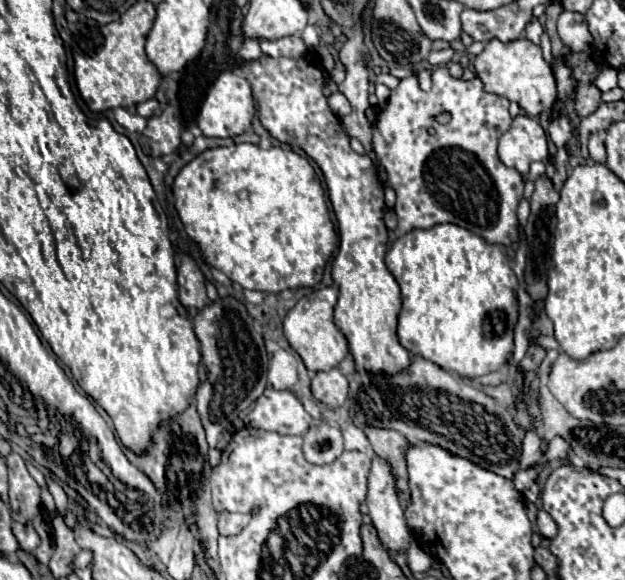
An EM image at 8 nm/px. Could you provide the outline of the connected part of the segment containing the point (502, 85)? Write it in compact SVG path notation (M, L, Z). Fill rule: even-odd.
M520 38L506 44L500 40L490 40L486 48L474 58L474 68L486 92L504 96L510 102L518 102L528 116L540 116L556 102L554 74L542 58L542 48L532 44L528 38Z

